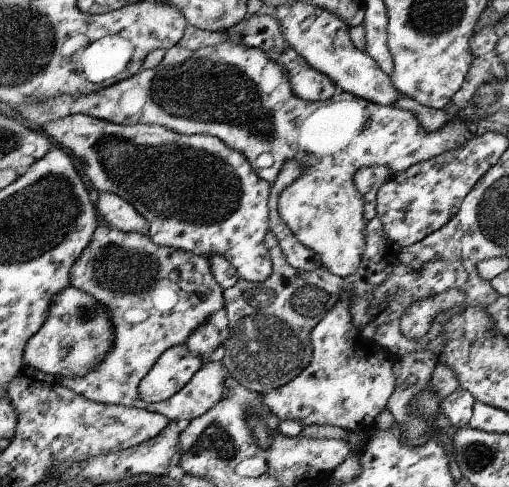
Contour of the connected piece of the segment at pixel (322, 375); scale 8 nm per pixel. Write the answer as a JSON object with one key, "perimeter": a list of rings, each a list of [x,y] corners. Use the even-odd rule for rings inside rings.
{"perimeter":[[[345,290],[310,331],[312,352],[307,367],[281,387],[262,395],[262,402],[281,420],[310,425],[337,426],[346,432],[364,435],[375,429],[375,415],[386,407],[394,390],[393,362],[384,347],[362,338],[350,312],[350,291]]]}

